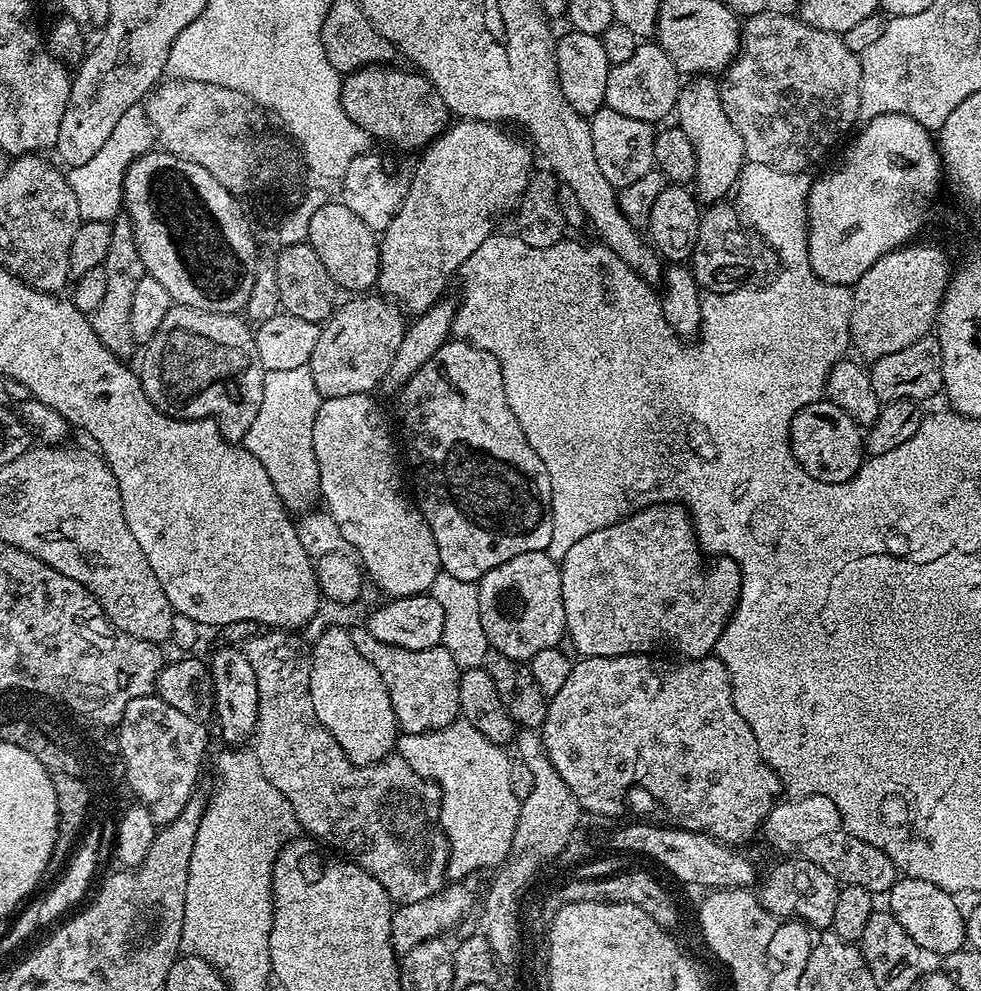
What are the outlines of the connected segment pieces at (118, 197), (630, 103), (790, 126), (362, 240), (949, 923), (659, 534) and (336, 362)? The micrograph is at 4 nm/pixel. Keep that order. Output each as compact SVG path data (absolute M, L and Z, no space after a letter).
M131 115L124 116L122 122L114 126L114 134L106 138L102 150L98 150L98 154L94 154L90 162L67 169L68 185L70 190L74 190L74 198L78 198L81 221L106 220L112 222L121 215L126 170L137 158L153 151L154 148L152 125L144 118L132 119Z
M656 42L637 43L634 55L627 62L611 65L606 78L605 105L626 118L657 122L663 116L671 117L676 110L682 87L682 73L674 66L670 54Z
M795 15L747 17L742 24L740 55L723 73L719 86L722 110L734 122L734 130L742 134L747 163L774 166L774 170L808 172L811 164L818 163L848 131L851 133L857 127L856 120L861 119L859 55L846 46L843 35L818 30Z
M324 202L319 205L314 218L310 221L307 243L312 245L314 254L322 258L322 266L330 270L330 278L337 289L344 291L345 288L348 294L364 294L377 287L380 279L380 241L377 233L372 232L370 226L366 226L366 222L362 222L362 218L358 218L358 214L354 214L354 210L350 210L342 202L336 202L336 204Z
M901 875L886 893L887 911L892 912L906 934L917 943L925 953L933 952L937 958L949 956L959 948L965 947L965 913L960 913L956 905L957 897L951 892L934 886L934 882L922 882L922 878Z
M661 502L651 508L641 508L638 512L615 520L607 524L602 530L594 530L586 534L570 550L566 550L563 560L559 561L560 577L562 578L562 606L566 610L566 636L574 647L585 656L639 656L641 654L671 654L676 658L697 660L702 656L711 656L716 651L716 643L722 630L728 625L732 611L740 597L740 567L728 556L717 556L704 568L705 553L702 551L700 541L696 539L696 527L692 524L687 508L676 502Z
M364 294L341 303L331 318L325 320L318 340L314 344L314 352L307 362L306 367L314 374L314 386L318 386L321 397L342 398L346 394L369 394L375 393L381 387L398 353L398 346L401 345L404 331L406 329L406 316L403 311L391 299L374 294Z

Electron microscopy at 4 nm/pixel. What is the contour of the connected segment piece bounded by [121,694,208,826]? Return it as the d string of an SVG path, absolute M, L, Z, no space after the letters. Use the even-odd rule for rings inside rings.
M158 695L150 696L150 706L152 710L156 710L156 714L172 716L172 720L156 720L164 724L160 728L166 730L160 730L160 736L154 736L156 732L146 732L146 738L140 742L140 748L128 752L121 750L121 756L126 768L126 784L138 784L138 793L142 792L142 798L154 792L154 802L146 802L143 806L146 810L150 810L154 822L158 826L163 826L174 822L174 818L182 814L186 802L190 802L192 793L197 791L199 784L196 783L200 780L200 767L203 766L204 755L208 752L208 732L200 720L186 718L186 714L181 714L179 710L174 710L174 706L162 702L162 698ZM172 722L176 722L176 728L172 728L176 732L170 738L168 726L174 726Z

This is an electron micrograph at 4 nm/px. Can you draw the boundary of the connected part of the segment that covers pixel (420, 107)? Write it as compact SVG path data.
M369 66L347 73L341 86L341 103L350 119L369 137L377 136L404 150L416 150L424 143L425 147L448 127L448 107L424 75L392 67Z

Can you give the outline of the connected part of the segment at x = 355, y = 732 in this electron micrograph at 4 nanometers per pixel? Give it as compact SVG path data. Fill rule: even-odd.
M346 627L328 628L312 648L308 673L308 693L318 722L348 756L351 764L377 764L393 755L398 744L398 725L382 674L358 654L352 633Z

